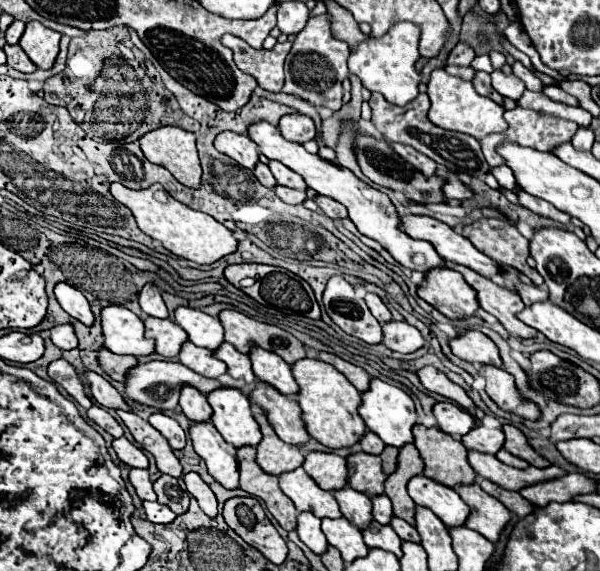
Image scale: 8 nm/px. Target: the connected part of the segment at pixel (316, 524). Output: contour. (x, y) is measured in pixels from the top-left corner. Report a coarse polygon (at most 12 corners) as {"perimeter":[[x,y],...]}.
{"perimeter":[[299,514],[297,534],[315,554],[327,550],[321,520]]}

